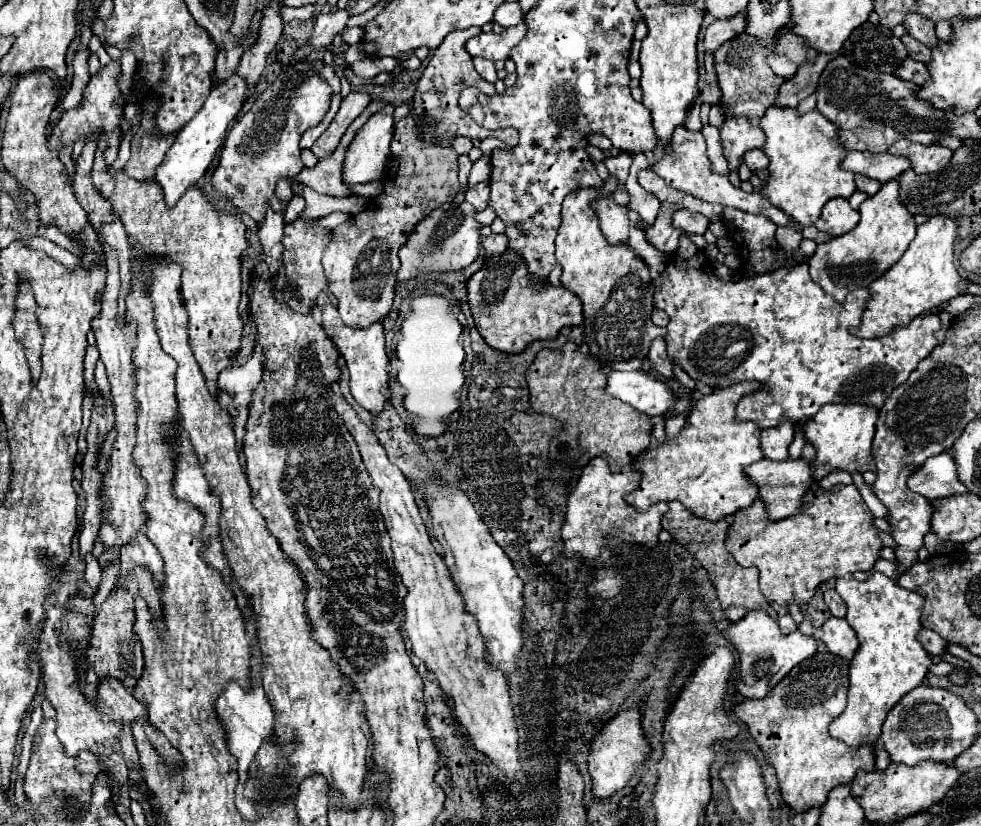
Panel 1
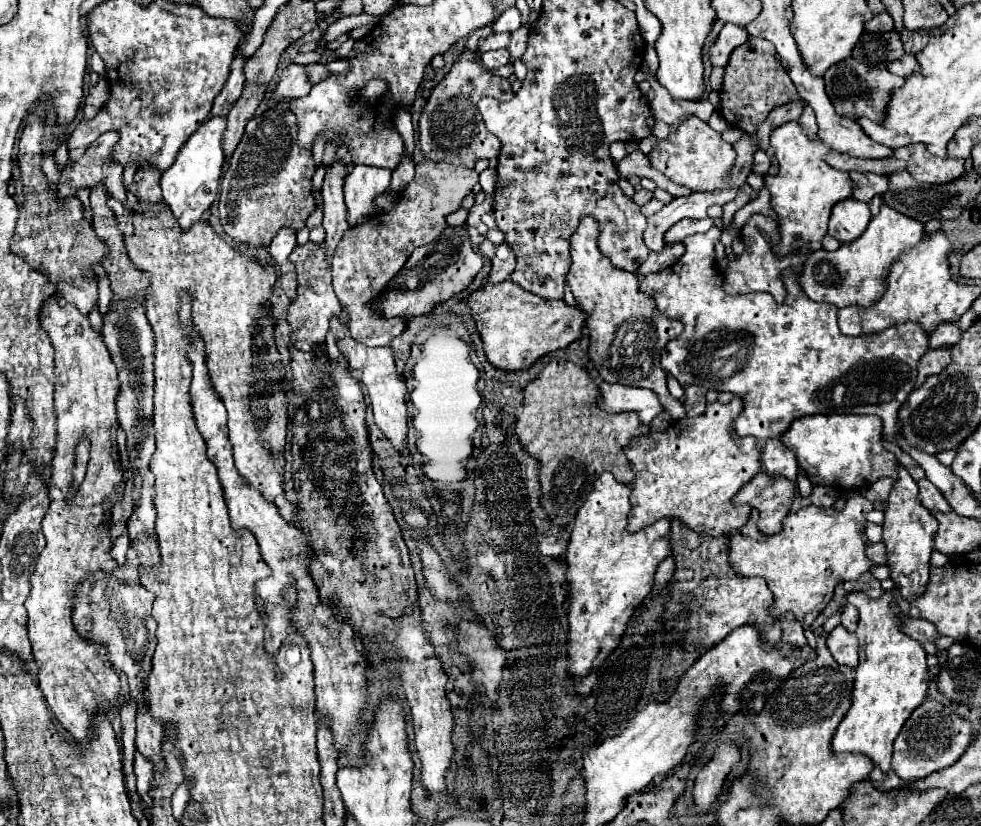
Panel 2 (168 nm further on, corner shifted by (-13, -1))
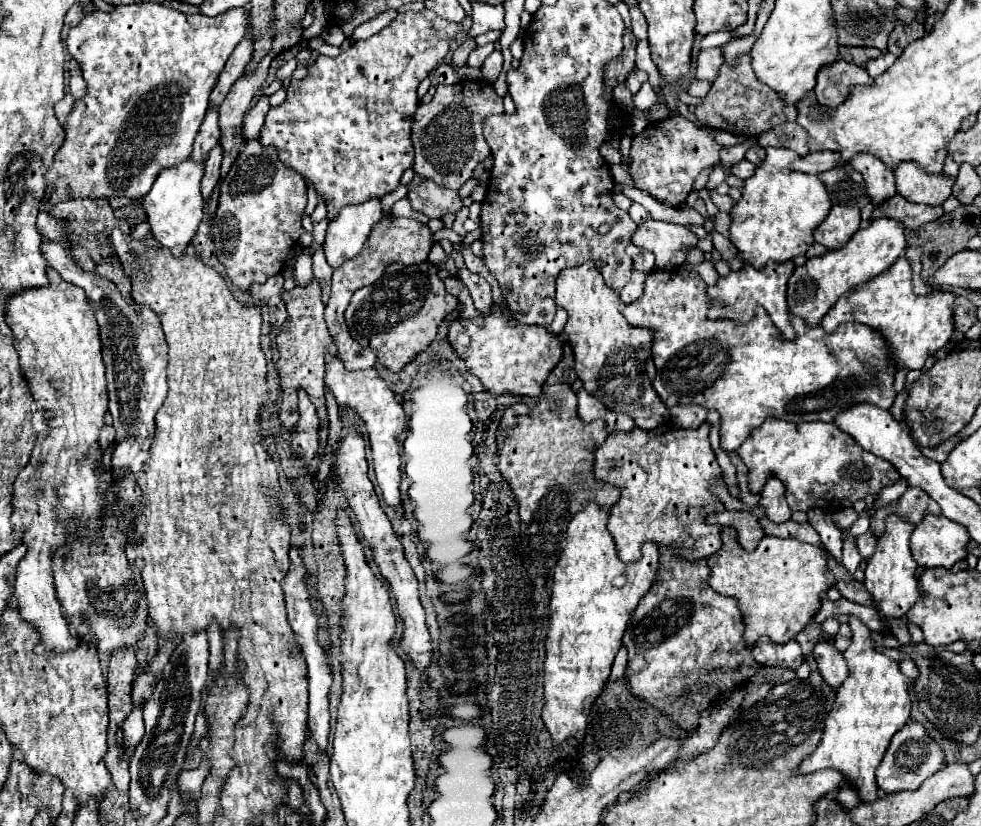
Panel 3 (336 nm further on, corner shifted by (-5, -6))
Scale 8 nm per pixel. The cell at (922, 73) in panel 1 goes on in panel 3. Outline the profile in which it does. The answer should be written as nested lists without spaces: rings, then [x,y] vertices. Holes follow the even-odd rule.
[[[883,53],[881,57],[877,57],[877,59],[873,59],[873,61],[869,61],[869,63],[865,63],[865,71],[871,75],[871,77],[877,77],[877,75],[881,75],[881,73],[885,73],[891,65],[893,65],[893,61],[895,61],[897,57],[893,55],[893,53]]]

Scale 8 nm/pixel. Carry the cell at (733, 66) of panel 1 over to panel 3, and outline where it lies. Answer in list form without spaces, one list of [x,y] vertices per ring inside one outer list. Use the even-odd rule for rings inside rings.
[[[743,55],[737,67],[729,67],[727,63],[723,63],[721,75],[711,85],[711,89],[703,97],[701,105],[697,105],[695,117],[713,129],[723,129],[723,131],[729,131],[735,135],[745,135],[745,137],[757,137],[759,133],[763,133],[771,127],[777,127],[787,121],[795,121],[797,105],[781,101],[775,91],[771,91],[767,85],[759,83],[751,69],[749,55]]]

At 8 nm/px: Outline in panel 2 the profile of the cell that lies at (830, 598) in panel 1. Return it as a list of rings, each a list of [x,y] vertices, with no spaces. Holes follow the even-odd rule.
[[[845,604],[843,612],[841,612],[841,624],[849,632],[855,632],[855,628],[857,628],[857,608],[853,604]]]

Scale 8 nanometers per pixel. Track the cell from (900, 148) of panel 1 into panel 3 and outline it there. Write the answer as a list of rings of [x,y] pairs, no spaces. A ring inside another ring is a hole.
[[[899,163],[895,169],[895,181],[897,181],[897,193],[913,203],[933,205],[941,207],[953,187],[953,179],[939,175],[927,175],[923,173],[915,163]]]

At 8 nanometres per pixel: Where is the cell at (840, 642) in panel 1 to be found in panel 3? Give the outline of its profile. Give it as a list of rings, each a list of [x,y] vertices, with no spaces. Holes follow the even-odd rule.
[[[819,641],[813,649],[813,657],[817,661],[817,671],[831,687],[839,687],[847,679],[847,663],[833,645]]]

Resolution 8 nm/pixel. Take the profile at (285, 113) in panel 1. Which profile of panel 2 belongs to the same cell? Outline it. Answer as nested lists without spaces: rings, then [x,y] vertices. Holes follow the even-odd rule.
[[[283,98],[261,116],[251,118],[251,122],[245,126],[241,142],[237,144],[229,160],[229,170],[221,180],[221,224],[231,238],[237,238],[251,246],[269,246],[281,226],[289,226],[293,230],[303,228],[303,222],[315,210],[315,200],[311,196],[311,180],[317,168],[311,150],[301,150],[301,146],[297,146],[297,118],[289,110],[291,102],[293,98]]]

